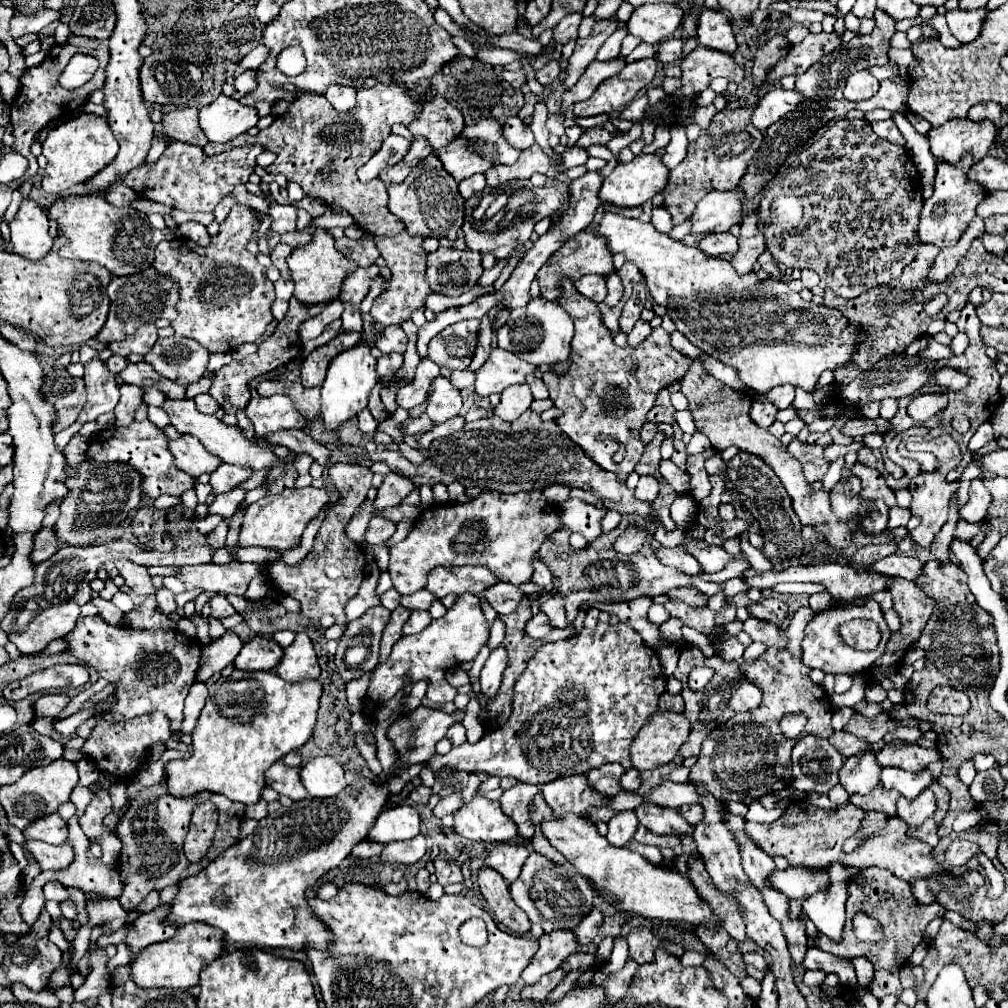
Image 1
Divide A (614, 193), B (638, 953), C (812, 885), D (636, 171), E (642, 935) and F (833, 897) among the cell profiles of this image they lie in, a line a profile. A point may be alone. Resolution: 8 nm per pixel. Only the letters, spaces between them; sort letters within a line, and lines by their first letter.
A D
B E
C
F

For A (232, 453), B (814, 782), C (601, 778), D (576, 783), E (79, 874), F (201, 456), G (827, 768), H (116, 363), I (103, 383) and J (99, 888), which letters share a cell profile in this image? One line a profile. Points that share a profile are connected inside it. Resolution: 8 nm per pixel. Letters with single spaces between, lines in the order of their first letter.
A
B G
C
D
E J
F
H
I

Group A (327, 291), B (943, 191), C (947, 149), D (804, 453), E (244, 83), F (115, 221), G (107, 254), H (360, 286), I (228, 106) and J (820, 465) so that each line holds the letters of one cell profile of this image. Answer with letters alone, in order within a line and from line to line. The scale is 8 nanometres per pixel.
A
B
C
D J
E
F G
H
I

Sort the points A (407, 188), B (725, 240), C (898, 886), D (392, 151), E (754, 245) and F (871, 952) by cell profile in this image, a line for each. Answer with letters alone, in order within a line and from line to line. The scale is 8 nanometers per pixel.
A
B
C F
D
E

